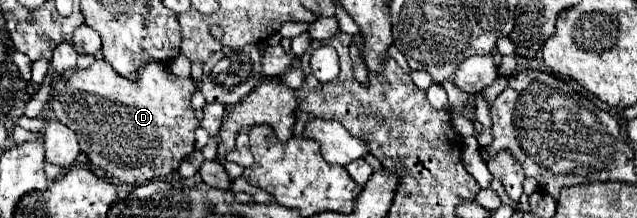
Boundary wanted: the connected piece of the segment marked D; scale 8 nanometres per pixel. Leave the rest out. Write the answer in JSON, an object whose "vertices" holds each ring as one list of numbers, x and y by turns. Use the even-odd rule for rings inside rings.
{"vertices":[[100,59,90,67,74,73,68,81,60,77,56,83,52,83,52,87,52,109,56,119,76,133,80,151,90,159,90,163,106,171,106,175,112,179,130,185,142,185,146,181,166,177,178,171,180,161,194,151,194,131,198,121,190,97,196,91,196,83,190,77,182,79,172,75,164,63,144,65,138,81,128,81,114,73,114,69,110,69,104,59]]}

